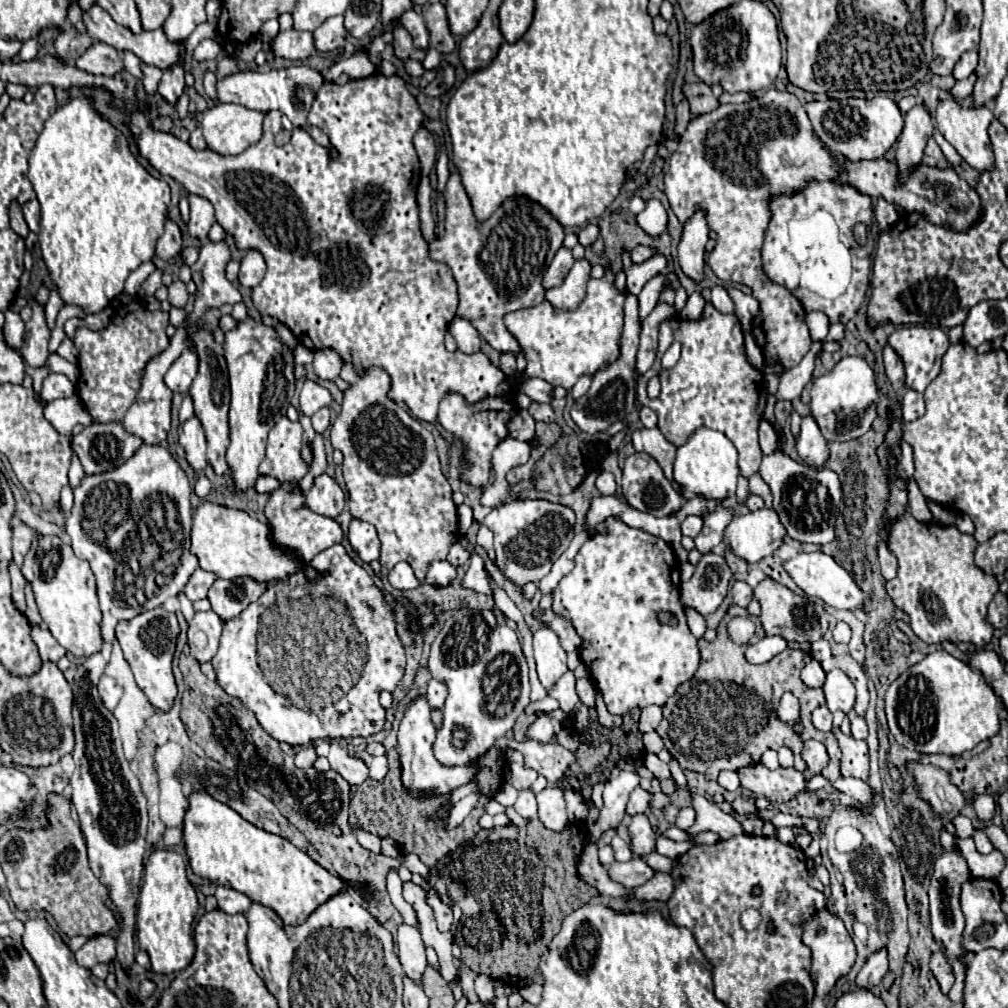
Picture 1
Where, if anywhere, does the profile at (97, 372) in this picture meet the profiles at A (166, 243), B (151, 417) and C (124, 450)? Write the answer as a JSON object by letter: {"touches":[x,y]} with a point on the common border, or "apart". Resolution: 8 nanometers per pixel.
{"A":"apart","B":{"touches":[142,378]},"C":{"touches":[108,422]}}

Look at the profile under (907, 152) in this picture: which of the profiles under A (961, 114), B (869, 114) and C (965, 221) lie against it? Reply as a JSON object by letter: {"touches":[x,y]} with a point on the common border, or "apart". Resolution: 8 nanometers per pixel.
{"A":{"touches":[934,122]},"B":{"touches":[902,129]},"C":{"touches":[907,175]}}

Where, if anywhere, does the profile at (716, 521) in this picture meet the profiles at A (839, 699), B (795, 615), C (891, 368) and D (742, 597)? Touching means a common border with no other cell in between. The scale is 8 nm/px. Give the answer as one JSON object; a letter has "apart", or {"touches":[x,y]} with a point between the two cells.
{"A":"apart","B":"apart","C":"apart","D":"apart"}

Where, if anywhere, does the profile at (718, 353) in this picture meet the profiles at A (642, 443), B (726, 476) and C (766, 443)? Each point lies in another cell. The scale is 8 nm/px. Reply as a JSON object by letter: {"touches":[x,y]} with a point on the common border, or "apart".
{"A":{"touches":[666,437]},"B":{"touches":[724,435]},"C":{"touches":[758,439]}}

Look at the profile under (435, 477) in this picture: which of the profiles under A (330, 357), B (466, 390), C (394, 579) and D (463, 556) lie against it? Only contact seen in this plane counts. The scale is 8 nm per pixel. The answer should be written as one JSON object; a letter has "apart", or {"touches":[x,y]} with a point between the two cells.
{"A":{"touches":[343,378]},"B":{"touches":[375,368]},"C":{"touches":[408,565]},"D":{"touches":[450,548]}}

